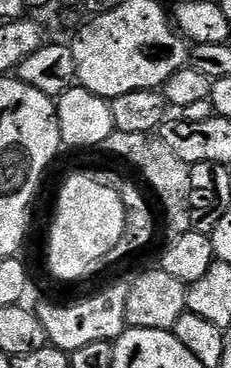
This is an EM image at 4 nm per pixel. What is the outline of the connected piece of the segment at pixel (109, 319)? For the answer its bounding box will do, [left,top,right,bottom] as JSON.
[36,281,129,352]

